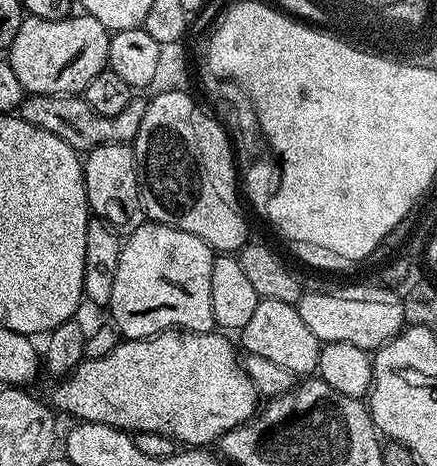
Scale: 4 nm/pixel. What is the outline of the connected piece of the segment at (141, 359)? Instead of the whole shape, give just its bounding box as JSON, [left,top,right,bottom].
[50,329,261,447]

